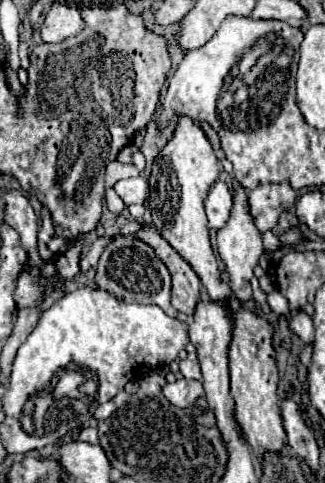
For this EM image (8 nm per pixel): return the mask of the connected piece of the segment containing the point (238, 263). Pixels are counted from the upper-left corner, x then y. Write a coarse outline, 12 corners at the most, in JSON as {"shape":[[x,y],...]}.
{"shape":[[235,184],[229,222],[217,232],[233,296],[251,300],[261,232]]}

